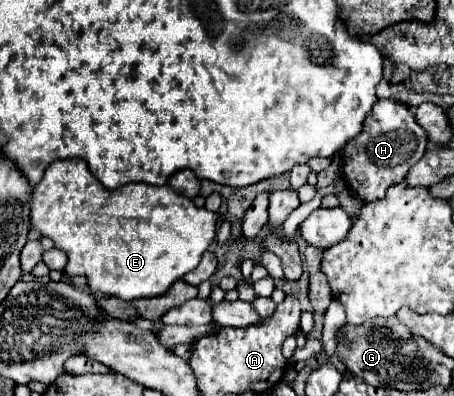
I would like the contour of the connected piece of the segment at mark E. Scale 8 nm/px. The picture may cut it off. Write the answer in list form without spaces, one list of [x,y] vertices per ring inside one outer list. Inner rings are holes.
[[[85,159],[53,161],[45,171],[43,181],[33,189],[31,197],[31,227],[53,239],[55,247],[67,253],[69,263],[65,273],[69,277],[85,277],[89,291],[95,295],[113,295],[125,301],[163,295],[173,281],[193,271],[205,249],[215,239],[217,221],[217,213],[195,207],[191,199],[177,195],[169,185],[155,187],[145,183],[129,183],[109,191],[89,171]]]

